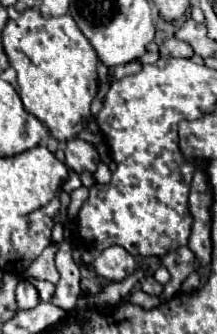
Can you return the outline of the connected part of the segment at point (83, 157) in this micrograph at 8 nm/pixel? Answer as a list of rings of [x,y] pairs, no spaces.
[[[83,139],[67,141],[67,145],[65,145],[65,165],[69,169],[73,169],[77,175],[81,175],[83,171],[95,173],[97,163],[99,163],[99,153],[97,153],[95,145],[91,145]]]

